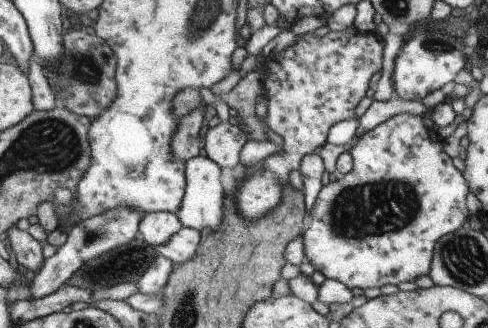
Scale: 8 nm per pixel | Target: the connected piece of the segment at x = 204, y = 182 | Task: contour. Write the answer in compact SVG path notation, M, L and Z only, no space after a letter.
M207 155L187 162L187 195L183 207L178 212L186 227L206 232L208 230L219 231L219 228L223 226L227 214L227 194L222 184L222 174L224 174L222 165Z

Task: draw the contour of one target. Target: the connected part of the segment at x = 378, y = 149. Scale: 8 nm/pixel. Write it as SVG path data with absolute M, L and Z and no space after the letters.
M402 113L359 136L350 150L353 167L341 179L323 186L303 233L307 258L324 278L360 290L410 283L431 269L436 243L470 218L466 196L471 192L464 175L444 152L444 141L427 128L421 116Z

